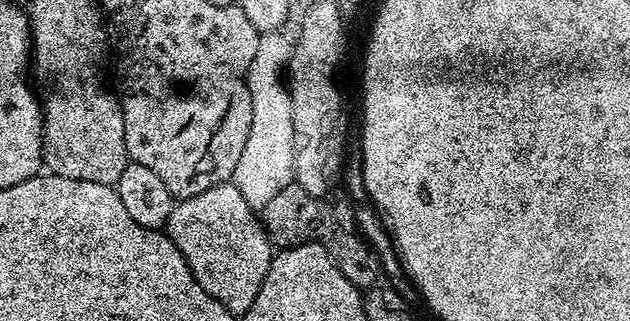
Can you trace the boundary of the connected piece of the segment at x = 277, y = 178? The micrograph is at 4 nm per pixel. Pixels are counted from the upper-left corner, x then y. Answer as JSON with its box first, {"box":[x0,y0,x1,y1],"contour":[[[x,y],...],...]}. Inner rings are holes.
{"box":[232,31,294,211],"contour":[[[282,31],[261,34],[256,55],[246,72],[246,86],[252,95],[252,127],[248,130],[248,143],[244,143],[240,163],[236,163],[232,184],[256,211],[294,181],[292,99],[284,76],[290,63],[292,41],[284,34]]]}

